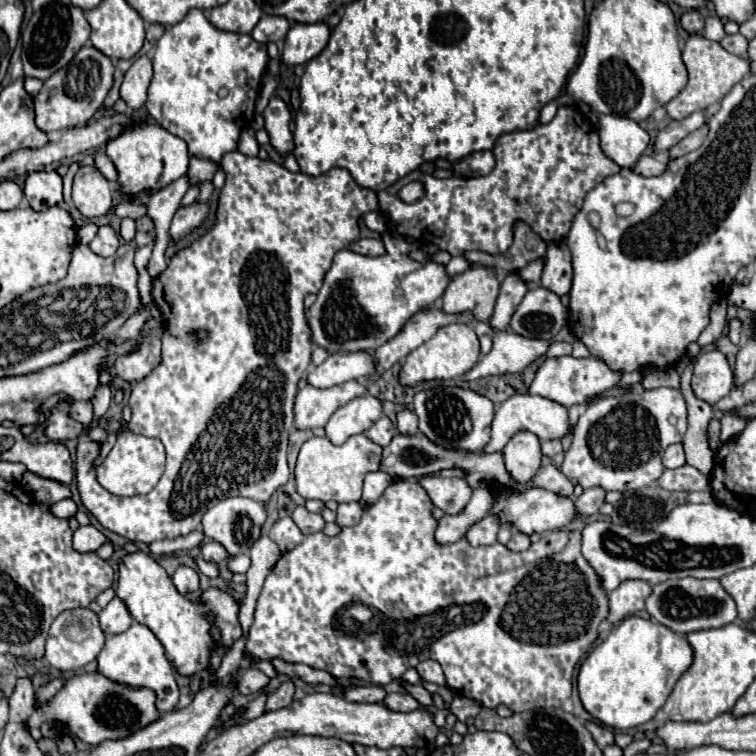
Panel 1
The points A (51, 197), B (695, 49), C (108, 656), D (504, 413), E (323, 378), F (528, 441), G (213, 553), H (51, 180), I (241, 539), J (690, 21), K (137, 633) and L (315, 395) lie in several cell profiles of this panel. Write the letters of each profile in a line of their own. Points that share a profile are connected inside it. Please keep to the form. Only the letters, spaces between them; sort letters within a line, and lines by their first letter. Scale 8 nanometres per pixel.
A H
B
C K
D
E
F
G
I
J
L

